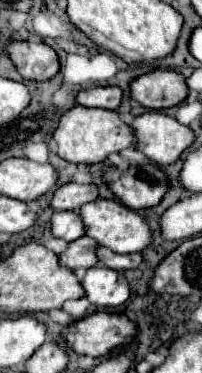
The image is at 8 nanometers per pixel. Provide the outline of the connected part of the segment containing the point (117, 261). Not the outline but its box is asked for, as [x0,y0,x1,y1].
[96,247,142,271]

